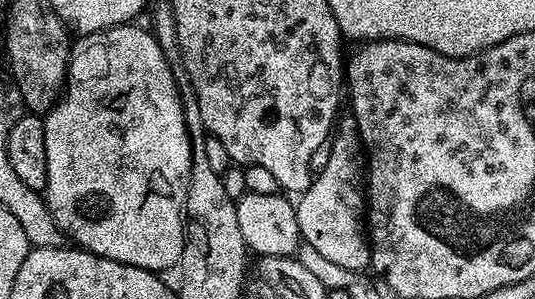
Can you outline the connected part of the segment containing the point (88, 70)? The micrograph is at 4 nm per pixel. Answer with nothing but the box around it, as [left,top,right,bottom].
[43,24,193,272]

